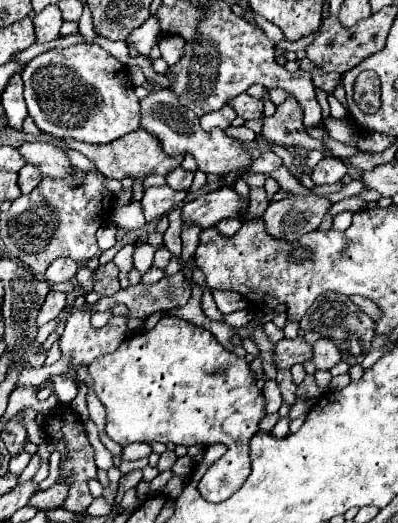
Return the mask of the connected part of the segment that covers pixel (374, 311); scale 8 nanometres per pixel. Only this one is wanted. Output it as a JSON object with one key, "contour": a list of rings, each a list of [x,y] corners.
{"contour":[[[354,296],[352,302],[354,302],[362,312],[366,312],[374,322],[380,320],[380,316],[382,316],[382,314],[380,314],[380,308],[378,308],[372,300],[366,300],[366,298],[360,298],[360,296]]]}

